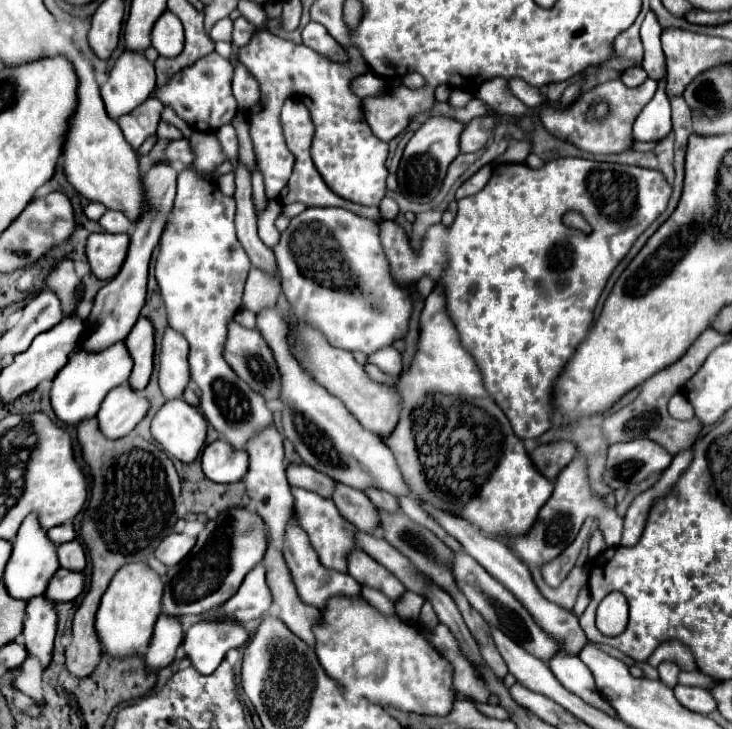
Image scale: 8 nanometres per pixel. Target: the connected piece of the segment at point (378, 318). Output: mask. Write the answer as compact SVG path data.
M307 208L299 216L291 218L273 252L281 274L283 292L291 302L297 320L317 328L331 346L371 354L405 336L413 308L411 292L399 288L393 278L389 278L387 260L379 242L379 230L373 220L361 218L343 208Z

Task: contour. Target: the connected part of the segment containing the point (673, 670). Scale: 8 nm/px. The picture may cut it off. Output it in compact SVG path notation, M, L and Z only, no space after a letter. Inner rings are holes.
M663 662L657 670L659 670L659 680L663 684L667 684L669 688L673 688L677 684L677 674L681 668L675 662Z

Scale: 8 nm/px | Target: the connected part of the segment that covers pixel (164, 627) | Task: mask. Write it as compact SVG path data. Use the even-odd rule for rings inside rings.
M161 614L155 622L155 630L149 642L149 648L143 656L145 668L149 672L157 672L165 666L169 666L175 658L175 652L183 640L183 626L177 618Z

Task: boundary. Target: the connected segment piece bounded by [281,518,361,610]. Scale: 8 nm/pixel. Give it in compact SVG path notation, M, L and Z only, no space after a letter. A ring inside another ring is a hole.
M295 518L291 520L291 526L287 528L287 536L285 536L285 542L283 542L283 554L285 554L285 562L291 570L291 576L293 576L293 582L299 590L299 596L303 598L303 602L323 610L327 606L327 602L331 598L337 598L337 596L347 596L347 598L361 598L361 586L349 576L349 574L339 574L335 570L327 570L319 564L317 560L317 554L315 550L311 548L309 544L309 538L307 534L303 534L303 530L299 530L299 526L295 526Z

